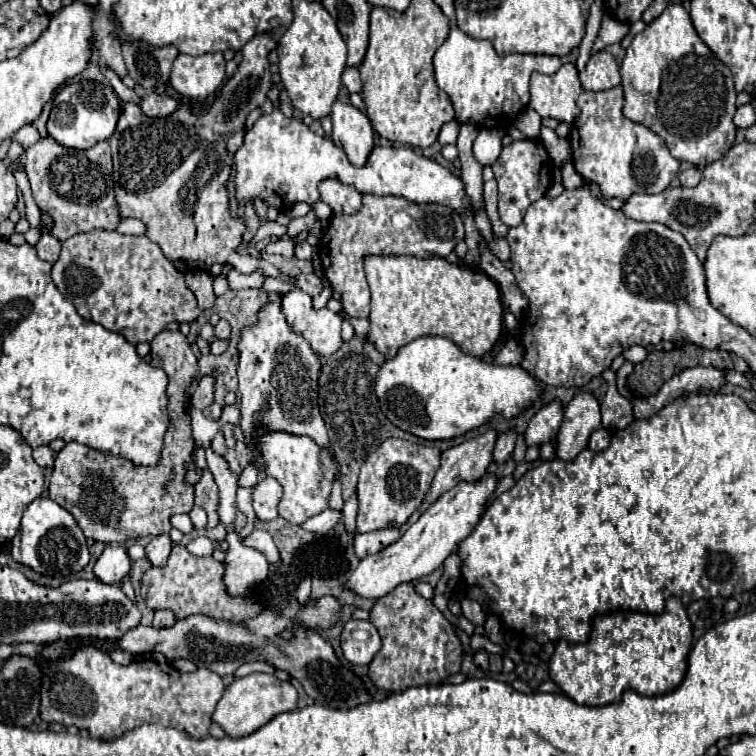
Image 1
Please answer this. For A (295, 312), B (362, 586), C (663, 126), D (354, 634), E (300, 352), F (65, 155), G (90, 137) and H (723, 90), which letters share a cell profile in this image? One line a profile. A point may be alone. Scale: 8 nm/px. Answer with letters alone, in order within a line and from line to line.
A
B
C H
D
E
F
G

